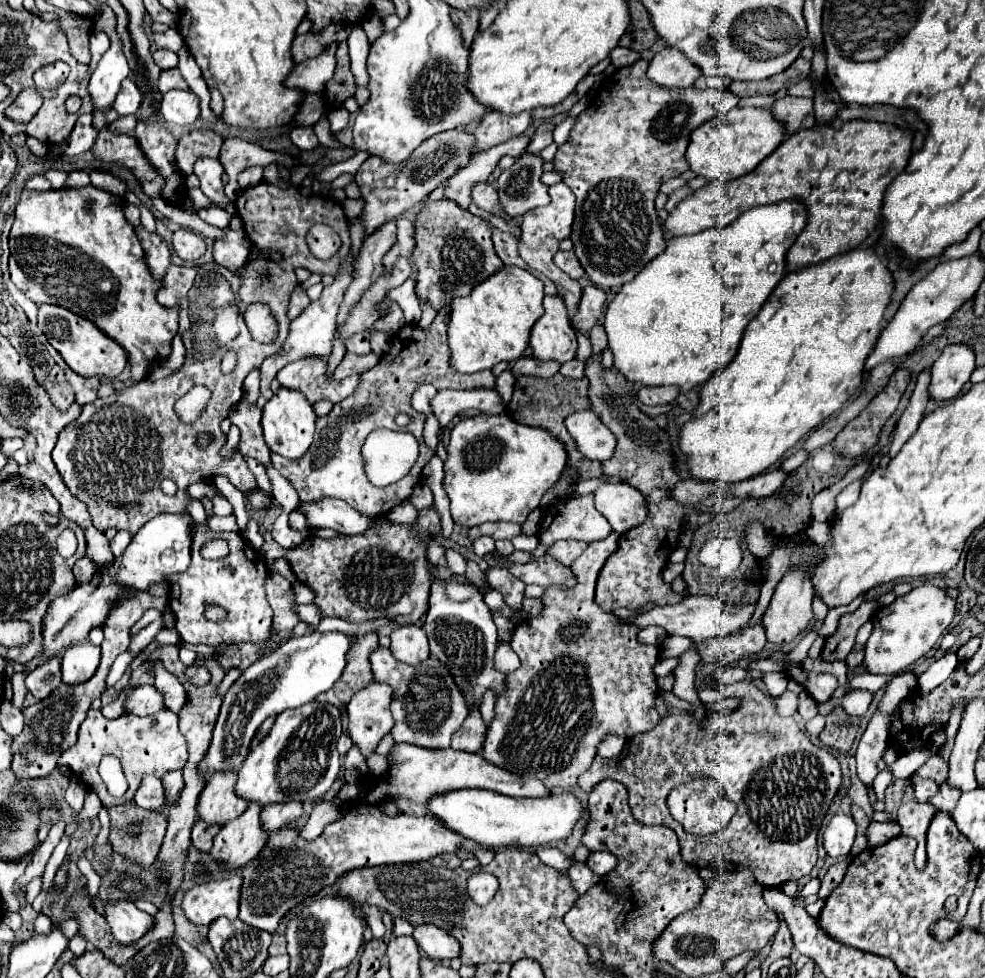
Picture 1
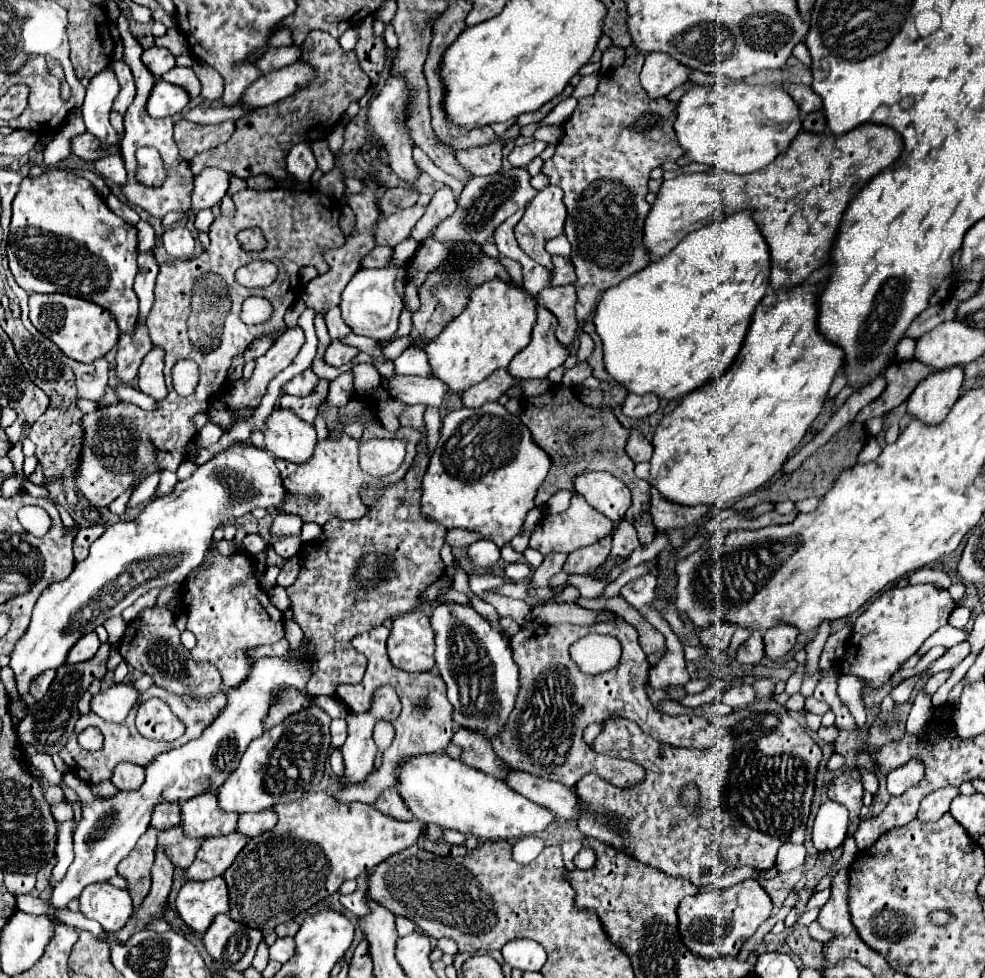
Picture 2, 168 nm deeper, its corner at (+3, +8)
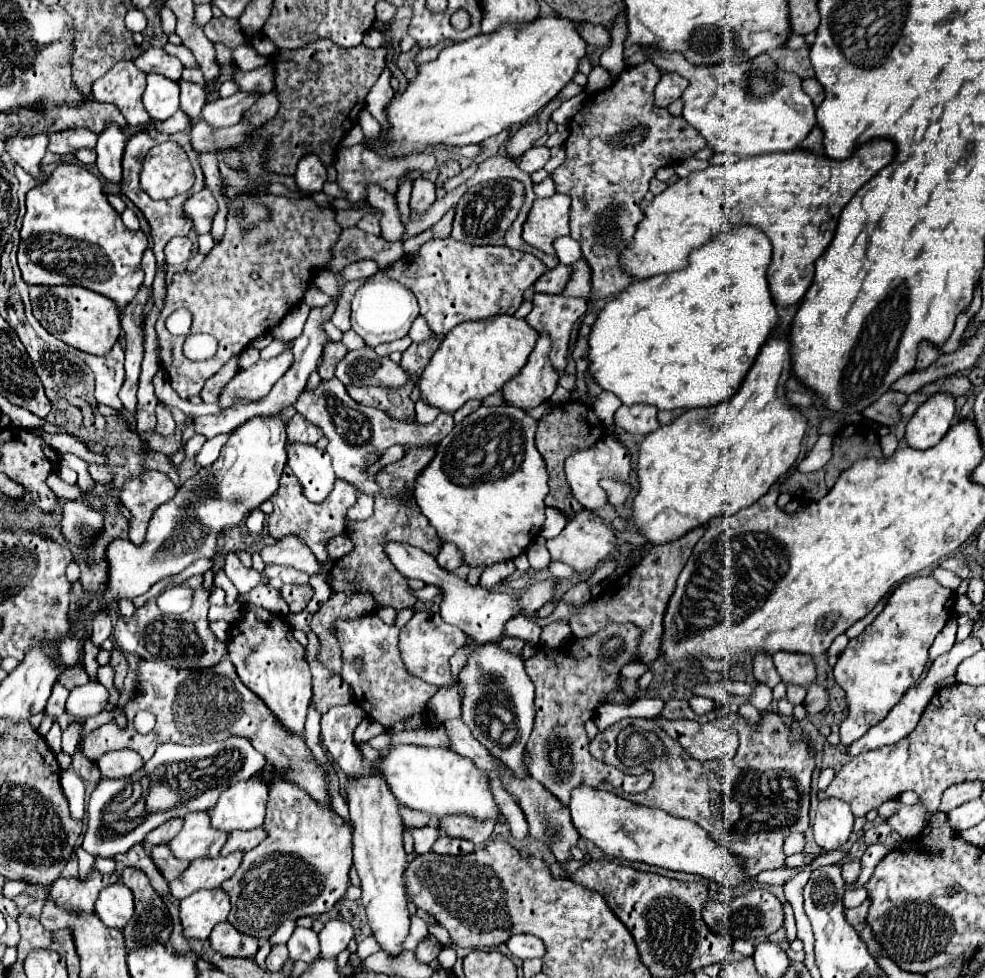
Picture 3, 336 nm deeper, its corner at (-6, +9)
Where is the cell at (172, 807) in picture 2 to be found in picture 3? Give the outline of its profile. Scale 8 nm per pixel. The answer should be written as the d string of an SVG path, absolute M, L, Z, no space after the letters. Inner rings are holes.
M168 820L162 826L154 828L146 838L144 838L144 846L158 846L158 844L168 844L180 830L182 830L182 820Z

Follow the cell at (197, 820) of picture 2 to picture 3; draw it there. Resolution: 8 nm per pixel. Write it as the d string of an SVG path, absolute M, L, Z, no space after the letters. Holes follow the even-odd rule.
M188 812L184 816L184 828L168 846L172 856L188 862L196 858L218 858L226 836L226 832L210 826L208 812Z

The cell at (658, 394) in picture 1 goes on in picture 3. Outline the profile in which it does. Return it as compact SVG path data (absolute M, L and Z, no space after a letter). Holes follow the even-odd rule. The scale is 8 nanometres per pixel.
M620 406L616 412L614 422L628 434L650 434L658 428L656 420L656 408L654 406Z

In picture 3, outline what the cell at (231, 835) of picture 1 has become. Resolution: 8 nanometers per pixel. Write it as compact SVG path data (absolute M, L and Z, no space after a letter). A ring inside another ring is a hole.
M234 852L230 856L220 856L216 860L198 858L198 862L192 862L180 878L170 882L170 892L174 898L182 900L188 894L194 894L196 890L214 890L220 888L224 880L228 880L240 866L242 852Z

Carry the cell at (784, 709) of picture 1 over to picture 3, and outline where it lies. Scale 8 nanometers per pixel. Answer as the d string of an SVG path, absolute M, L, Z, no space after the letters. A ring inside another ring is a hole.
M812 684L808 688L808 694L806 694L806 700L804 700L804 706L808 710L808 714L818 714L822 712L826 706L828 706L828 688L824 686L818 686L818 684Z

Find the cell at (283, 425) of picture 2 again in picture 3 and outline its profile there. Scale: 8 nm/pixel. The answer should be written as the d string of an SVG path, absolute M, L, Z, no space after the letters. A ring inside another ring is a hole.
M288 444L286 450L288 450L286 464L300 480L304 496L316 504L324 502L336 482L336 474L332 470L328 454L308 444Z

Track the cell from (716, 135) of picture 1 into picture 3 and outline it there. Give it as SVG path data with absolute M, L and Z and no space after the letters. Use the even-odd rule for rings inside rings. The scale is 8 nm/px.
M642 46L650 54L660 74L678 72L690 86L686 88L684 120L694 126L714 152L734 154L740 158L790 152L810 134L816 124L816 108L800 86L800 78L782 70L768 54L752 58L752 62L734 62L720 66L690 66L690 62L676 52L656 50L656 46Z

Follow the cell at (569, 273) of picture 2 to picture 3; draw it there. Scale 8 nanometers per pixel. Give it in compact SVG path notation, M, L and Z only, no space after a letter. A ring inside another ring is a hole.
M558 264L556 268L548 270L544 276L540 276L534 282L534 290L536 292L544 292L544 294L560 294L564 290L570 274L572 274L572 268L570 266Z

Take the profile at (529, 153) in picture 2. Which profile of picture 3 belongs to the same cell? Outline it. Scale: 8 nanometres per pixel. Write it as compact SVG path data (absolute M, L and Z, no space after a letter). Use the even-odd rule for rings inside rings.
M534 146L534 148L530 148L530 150L522 156L518 168L520 168L522 172L534 174L536 170L540 170L540 168L548 162L548 158L550 158L550 150L548 150L546 146Z

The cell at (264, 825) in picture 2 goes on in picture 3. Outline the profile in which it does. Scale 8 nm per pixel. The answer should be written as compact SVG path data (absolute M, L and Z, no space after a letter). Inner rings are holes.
M256 828L256 830L250 830L250 832L240 832L240 830L234 830L228 834L228 840L220 852L220 856L228 856L236 850L240 852L248 852L252 848L256 848L260 844L260 840L264 840L266 834L264 834L264 828Z

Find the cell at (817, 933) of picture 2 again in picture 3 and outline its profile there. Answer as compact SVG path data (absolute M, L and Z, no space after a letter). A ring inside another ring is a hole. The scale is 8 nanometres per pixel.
M867 897L860 906L855 908L845 908L844 910L848 923L854 927L857 932L860 932L863 924L866 923L869 905L870 899Z

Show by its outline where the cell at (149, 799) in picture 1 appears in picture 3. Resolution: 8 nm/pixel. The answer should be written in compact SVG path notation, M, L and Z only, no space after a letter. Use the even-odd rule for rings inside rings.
M110 750L100 758L100 762L96 762L96 766L104 778L122 778L140 770L144 760L132 750Z

